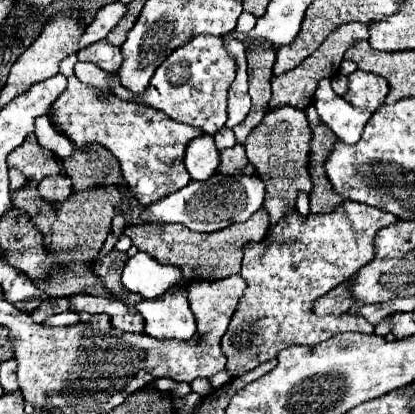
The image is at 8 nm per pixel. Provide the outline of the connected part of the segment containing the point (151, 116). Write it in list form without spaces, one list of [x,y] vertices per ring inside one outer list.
[[[71,54],[61,62],[61,72],[67,76],[69,86],[67,92],[63,92],[59,100],[55,100],[55,112],[51,114],[51,120],[59,124],[67,138],[77,146],[85,142],[99,142],[101,146],[105,146],[119,160],[129,192],[143,206],[187,186],[191,178],[183,164],[183,152],[187,144],[195,136],[203,136],[203,132],[195,132],[195,128],[187,128],[187,124],[179,124],[163,116],[163,112],[159,110],[125,102],[119,96],[97,100],[99,92],[77,80],[73,72],[75,58],[77,54]]]

